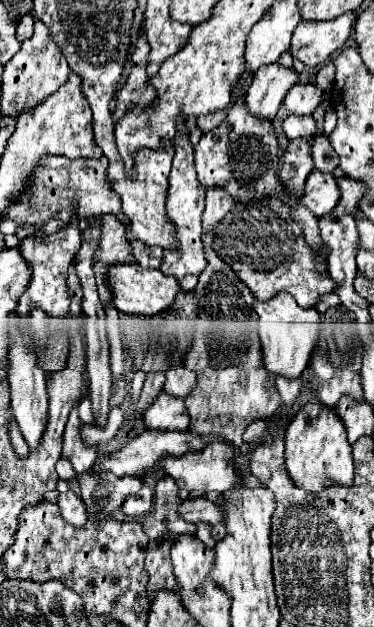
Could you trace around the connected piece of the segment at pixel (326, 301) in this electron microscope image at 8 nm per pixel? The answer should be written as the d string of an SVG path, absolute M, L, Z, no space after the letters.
M331 292L326 295L323 295L319 302L316 305L316 309L321 313L324 314L329 308L335 307L341 304L340 298L336 293Z

